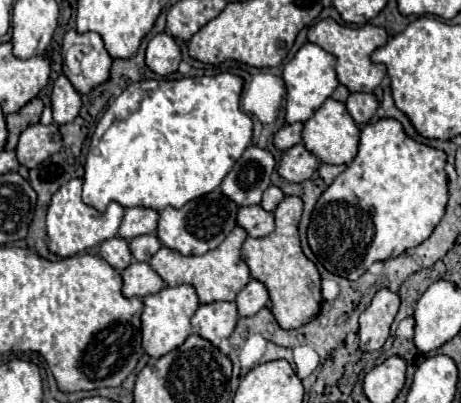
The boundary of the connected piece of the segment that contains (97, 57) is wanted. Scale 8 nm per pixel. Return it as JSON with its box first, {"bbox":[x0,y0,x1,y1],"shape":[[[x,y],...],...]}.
{"bbox":[63,29,113,93],"shape":[[[75,29],[65,33],[63,51],[67,51],[73,45],[79,45],[79,43],[91,47],[91,53],[87,53],[81,59],[83,73],[81,75],[73,75],[69,69],[63,69],[63,73],[69,77],[69,81],[73,83],[73,87],[79,93],[89,93],[93,87],[97,87],[97,85],[101,85],[103,81],[109,79],[109,67],[111,67],[113,59],[107,53],[107,49],[103,45],[103,39],[97,33],[85,33],[83,35],[83,33],[77,33]]]}

